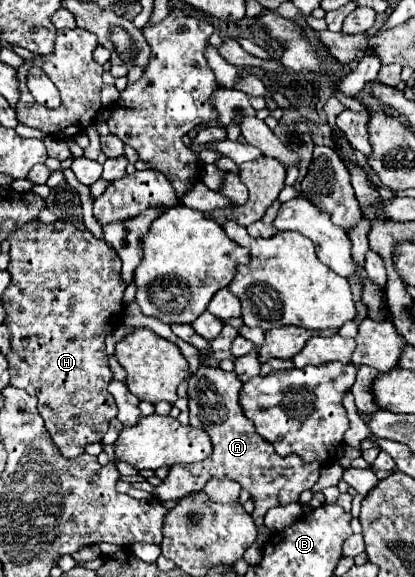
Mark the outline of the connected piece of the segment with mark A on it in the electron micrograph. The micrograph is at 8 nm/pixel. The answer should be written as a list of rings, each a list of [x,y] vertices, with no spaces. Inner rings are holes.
[[[201,366],[197,374],[189,378],[189,424],[195,428],[203,428],[211,442],[213,454],[201,464],[177,464],[169,470],[167,478],[153,490],[153,494],[161,500],[179,500],[187,494],[199,492],[205,488],[209,478],[229,478],[237,480],[253,498],[255,510],[253,520],[259,528],[263,528],[263,516],[269,508],[279,504],[291,504],[299,500],[303,490],[311,490],[319,478],[321,464],[319,462],[303,462],[299,456],[291,454],[281,458],[267,440],[261,440],[255,432],[251,420],[247,420],[239,406],[239,390],[241,380],[235,372],[223,372],[219,366]]]

